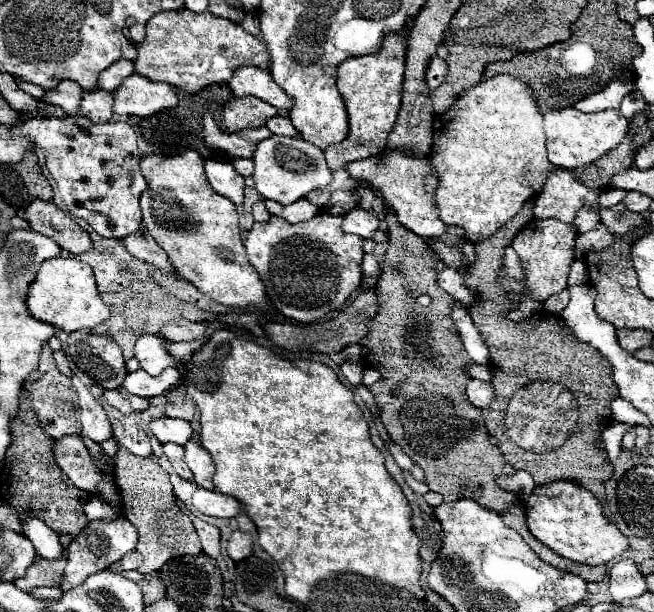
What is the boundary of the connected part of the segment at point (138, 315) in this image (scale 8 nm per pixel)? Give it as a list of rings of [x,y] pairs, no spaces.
[[[146,280],[146,282],[132,282],[126,290],[122,290],[122,292],[106,292],[106,294],[100,294],[100,298],[102,298],[102,302],[110,308],[110,318],[108,318],[102,326],[94,328],[92,332],[94,332],[94,334],[110,336],[110,338],[122,348],[124,360],[130,360],[130,358],[134,356],[134,342],[136,342],[140,336],[144,336],[144,334],[158,334],[158,332],[162,330],[162,326],[164,326],[170,318],[176,316],[174,304],[176,304],[176,300],[180,300],[180,298],[176,298],[176,296],[170,296],[170,294],[162,292],[162,288],[160,288],[156,282],[150,282],[150,280]]]

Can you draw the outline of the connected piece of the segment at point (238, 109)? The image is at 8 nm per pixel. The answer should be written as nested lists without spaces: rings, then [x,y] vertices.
[[[244,96],[244,98],[232,98],[224,108],[224,124],[230,132],[242,130],[242,128],[258,128],[264,126],[268,118],[276,116],[278,110],[260,98]]]

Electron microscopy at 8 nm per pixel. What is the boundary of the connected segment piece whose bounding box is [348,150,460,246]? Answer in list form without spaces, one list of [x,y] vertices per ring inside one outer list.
[[[392,150],[392,152],[384,152],[378,158],[350,162],[348,170],[352,178],[368,182],[378,192],[378,196],[382,196],[396,210],[402,226],[406,226],[408,230],[412,230],[422,238],[436,238],[436,240],[442,240],[446,246],[458,246],[460,236],[450,236],[448,226],[440,220],[438,210],[430,200],[438,180],[430,176],[428,158],[412,158],[412,156],[406,156],[406,152]]]

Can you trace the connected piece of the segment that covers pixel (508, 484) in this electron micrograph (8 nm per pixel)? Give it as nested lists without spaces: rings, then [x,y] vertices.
[[[516,470],[514,476],[500,476],[498,478],[498,486],[506,492],[512,492],[514,496],[518,496],[522,502],[528,500],[530,492],[534,492],[536,484],[532,480],[532,476],[526,470]]]

